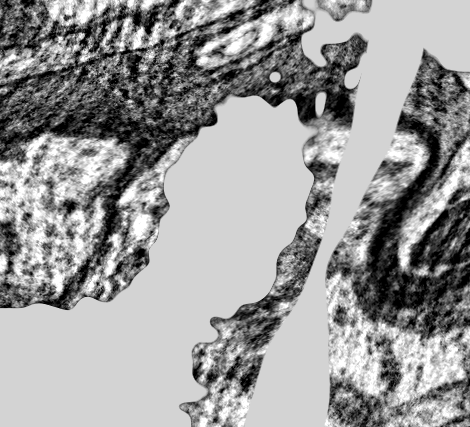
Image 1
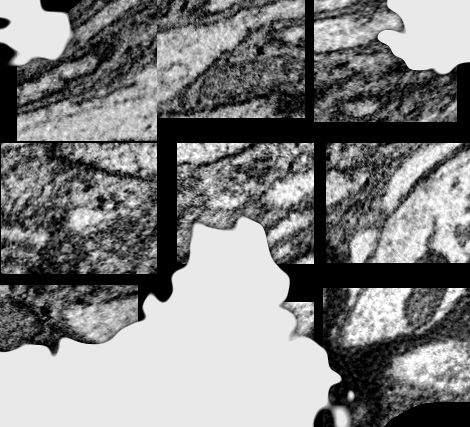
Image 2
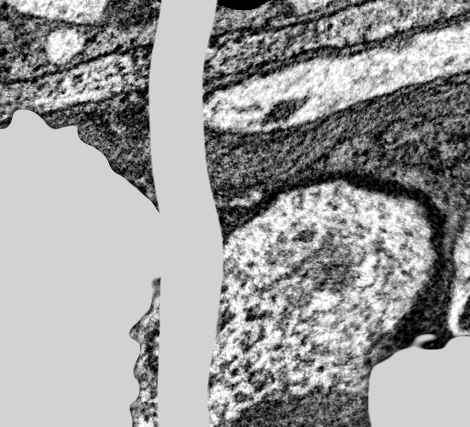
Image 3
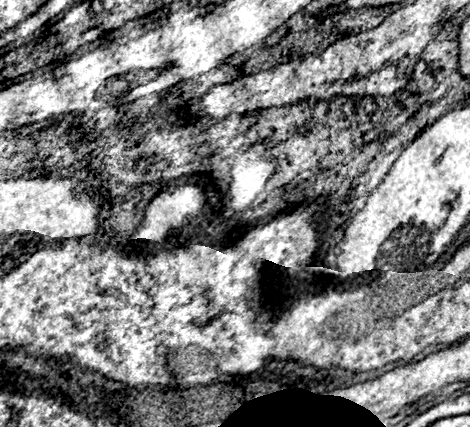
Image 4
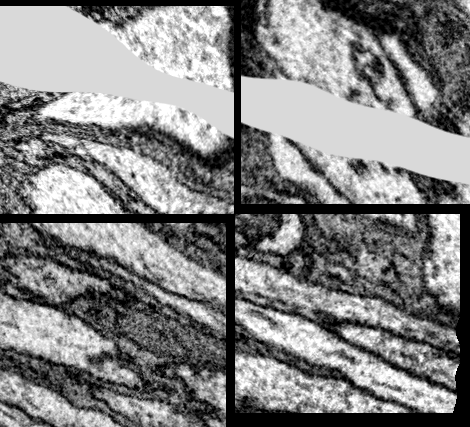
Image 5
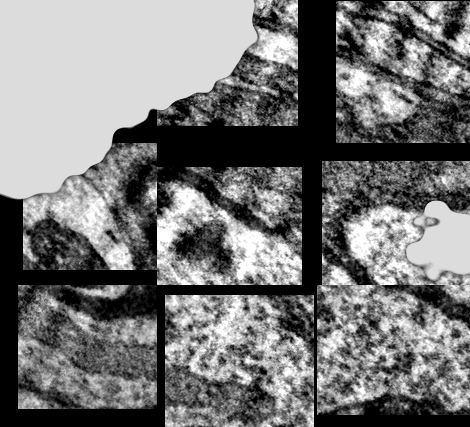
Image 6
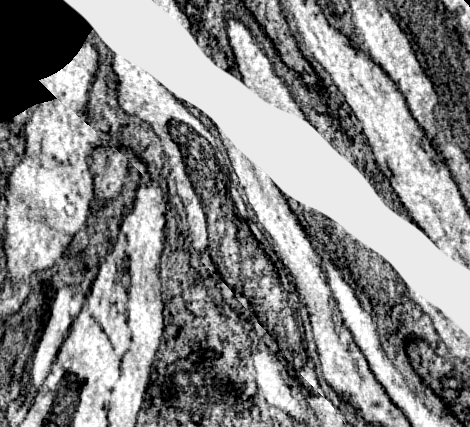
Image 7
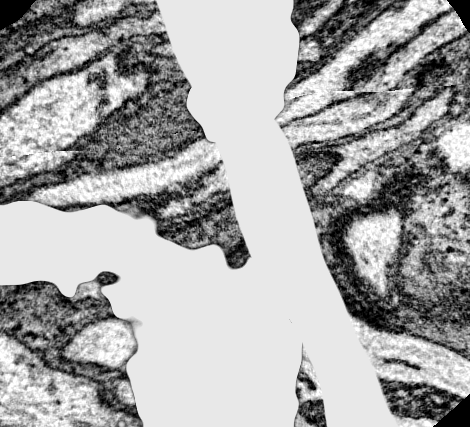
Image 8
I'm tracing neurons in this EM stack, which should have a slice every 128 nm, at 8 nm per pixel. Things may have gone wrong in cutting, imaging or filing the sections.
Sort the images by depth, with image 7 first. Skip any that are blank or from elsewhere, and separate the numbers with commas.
7, 8, 5, 2, 4, 6, 3, 1

